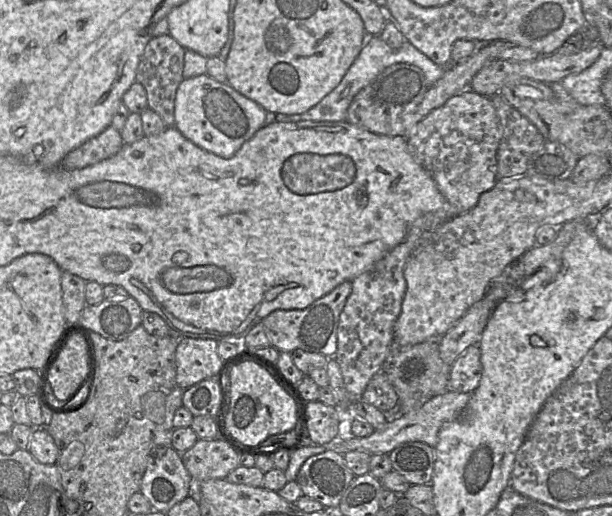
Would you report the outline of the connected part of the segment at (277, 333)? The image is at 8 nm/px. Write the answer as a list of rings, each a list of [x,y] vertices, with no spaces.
[[[344,281],[305,309],[279,309],[271,312],[260,322],[269,339],[270,346],[279,352],[291,353],[294,350],[303,350],[333,358],[337,351],[339,316],[351,293],[351,289],[352,282]]]

